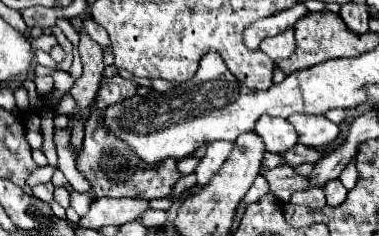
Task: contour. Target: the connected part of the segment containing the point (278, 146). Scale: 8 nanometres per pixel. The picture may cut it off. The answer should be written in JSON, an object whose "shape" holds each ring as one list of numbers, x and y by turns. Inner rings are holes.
{"shape":[[261,116,255,124,255,132,263,138,267,152,281,154,297,144,297,130,281,116]]}

